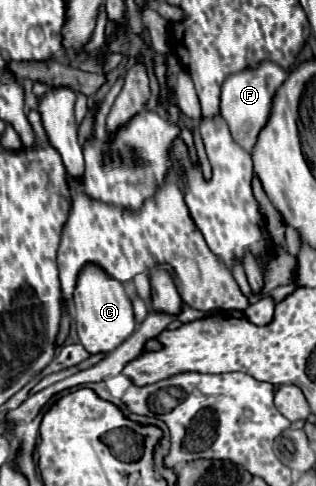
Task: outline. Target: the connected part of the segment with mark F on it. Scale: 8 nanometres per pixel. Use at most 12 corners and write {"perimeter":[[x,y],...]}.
{"perimeter":[[273,61],[227,77],[219,115],[247,153],[287,73]]}

